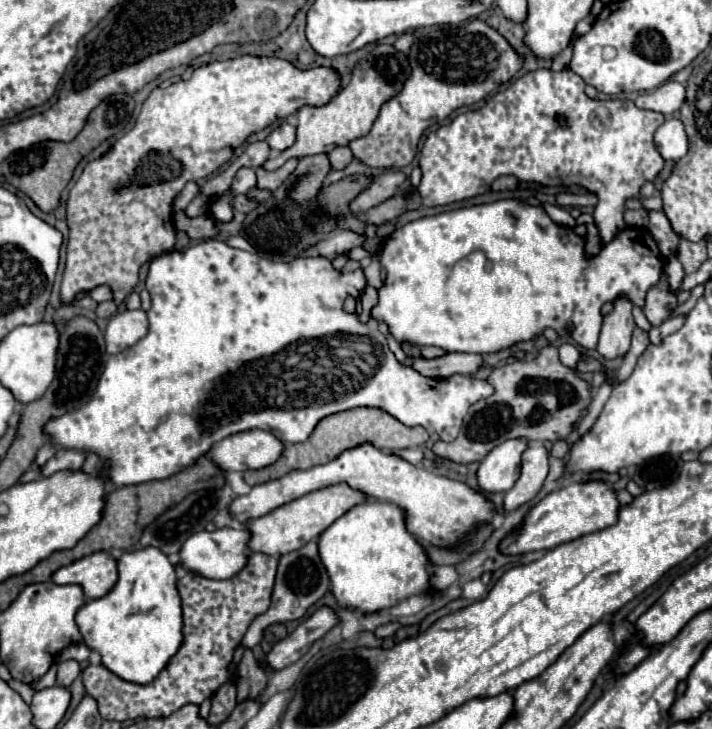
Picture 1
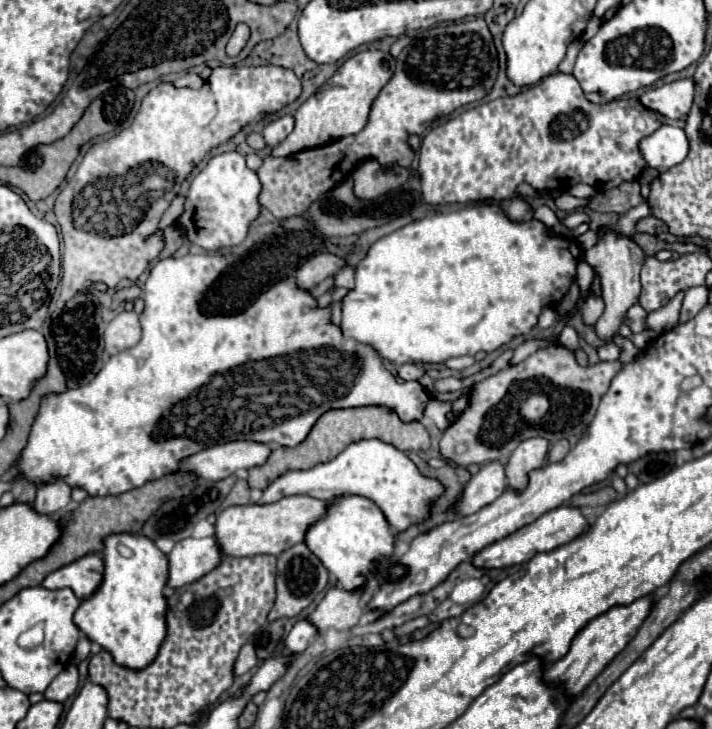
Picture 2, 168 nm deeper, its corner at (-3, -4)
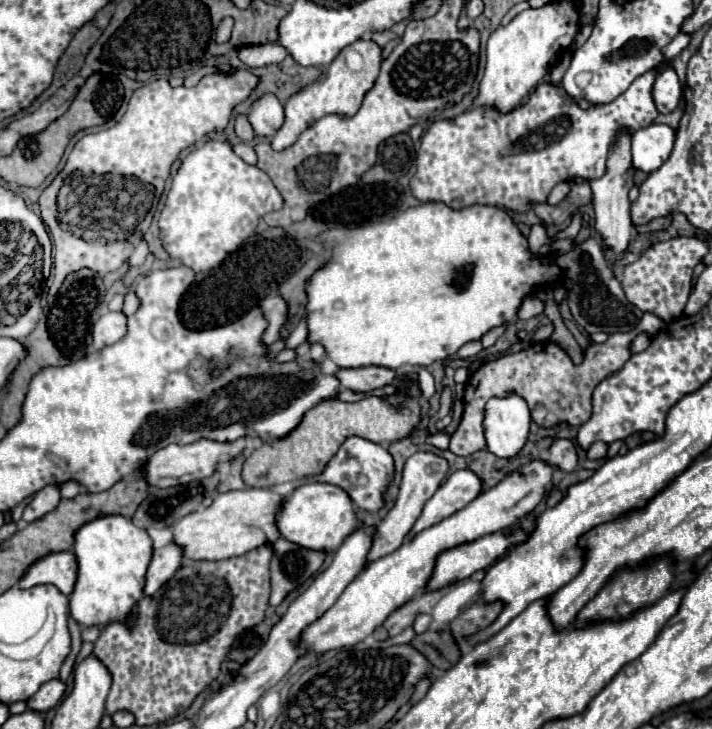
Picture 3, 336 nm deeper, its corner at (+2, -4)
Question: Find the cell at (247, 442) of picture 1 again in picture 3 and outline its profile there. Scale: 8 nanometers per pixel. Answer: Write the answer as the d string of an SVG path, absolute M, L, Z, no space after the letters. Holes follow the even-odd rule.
M243 438L235 440L235 442L215 442L215 440L199 440L187 446L179 446L179 444L169 444L167 448L159 450L153 454L153 458L147 462L145 466L145 480L153 486L153 488L167 488L167 486L183 486L189 484L193 480L201 480L201 478L209 478L219 462L231 462L235 460L241 452L247 450L247 442Z

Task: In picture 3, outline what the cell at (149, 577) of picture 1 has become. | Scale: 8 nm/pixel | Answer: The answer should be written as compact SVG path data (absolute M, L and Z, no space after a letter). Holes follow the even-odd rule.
M99 516L81 526L75 534L73 552L77 556L79 572L75 590L69 598L71 618L81 626L107 626L113 620L135 624L135 604L143 598L145 572L153 558L153 544L149 534L123 516Z

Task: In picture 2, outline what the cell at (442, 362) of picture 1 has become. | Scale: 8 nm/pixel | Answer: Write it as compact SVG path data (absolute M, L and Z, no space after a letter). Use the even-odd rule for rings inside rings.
M402 364L402 366L396 370L396 374L398 374L402 380L418 380L424 372L422 372L422 368L418 368L416 364Z

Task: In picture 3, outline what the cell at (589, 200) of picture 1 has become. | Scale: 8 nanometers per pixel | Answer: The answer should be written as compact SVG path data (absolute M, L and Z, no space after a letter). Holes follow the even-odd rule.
M561 182L561 184L557 184L557 186L551 190L547 202L549 202L549 204L559 204L567 194L569 194L569 184L567 184L567 182Z

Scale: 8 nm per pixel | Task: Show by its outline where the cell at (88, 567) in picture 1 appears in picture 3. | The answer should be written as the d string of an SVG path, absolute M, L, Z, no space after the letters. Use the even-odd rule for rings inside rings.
M57 552L37 560L19 580L19 586L33 588L37 584L53 584L65 596L69 596L75 588L75 580L77 580L77 556L73 552Z

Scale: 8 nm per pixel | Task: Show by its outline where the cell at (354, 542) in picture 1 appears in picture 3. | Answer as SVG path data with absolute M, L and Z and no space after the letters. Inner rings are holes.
M307 482L285 498L285 506L277 516L277 526L289 542L301 544L303 548L313 548L317 552L335 552L341 546L341 540L361 526L361 520L355 512L353 500L349 500L349 494L343 488L323 482Z

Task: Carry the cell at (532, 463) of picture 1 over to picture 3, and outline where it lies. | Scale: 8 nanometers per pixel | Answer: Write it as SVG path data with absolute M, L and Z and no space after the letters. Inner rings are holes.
M491 398L485 414L487 448L499 458L515 458L529 440L531 414L523 398Z

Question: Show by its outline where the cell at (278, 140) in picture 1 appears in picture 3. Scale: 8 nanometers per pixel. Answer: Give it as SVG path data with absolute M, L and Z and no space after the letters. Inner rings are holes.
M265 94L261 100L257 100L249 112L249 122L255 134L265 138L273 138L277 134L277 128L281 128L283 118L283 106L273 94Z

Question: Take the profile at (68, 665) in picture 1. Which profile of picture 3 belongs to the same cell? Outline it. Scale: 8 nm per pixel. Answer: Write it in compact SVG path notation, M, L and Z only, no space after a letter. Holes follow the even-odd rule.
M59 678L49 680L49 682L45 682L45 684L37 690L35 696L31 696L31 698L27 700L27 706L29 706L31 710L37 710L37 712L47 712L47 710L55 708L55 706L61 702L61 698L63 698L63 694L65 694L65 688L67 688L67 686L65 686L63 680L59 680Z

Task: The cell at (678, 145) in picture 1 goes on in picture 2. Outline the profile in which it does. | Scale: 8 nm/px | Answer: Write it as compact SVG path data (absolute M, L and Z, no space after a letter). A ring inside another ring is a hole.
M662 124L656 132L646 136L638 148L650 168L668 170L686 158L688 140L682 128Z

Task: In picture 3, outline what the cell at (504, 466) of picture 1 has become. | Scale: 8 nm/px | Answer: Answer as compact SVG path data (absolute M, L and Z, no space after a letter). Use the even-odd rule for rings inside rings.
M471 470L453 472L439 486L439 490L433 494L433 498L429 498L425 502L423 512L421 512L419 520L415 522L409 538L425 528L449 518L457 510L465 508L473 498L479 496L481 488L483 488L483 480L475 472L471 472Z

